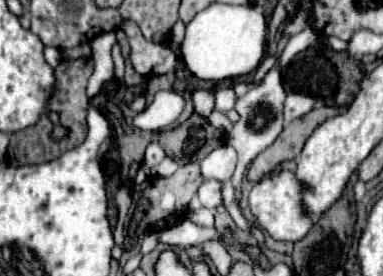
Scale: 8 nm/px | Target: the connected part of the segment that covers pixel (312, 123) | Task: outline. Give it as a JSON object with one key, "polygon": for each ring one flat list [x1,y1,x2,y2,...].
{"polygon":[[321,106,321,108,313,108,313,112,305,114,303,118,297,118,291,124,287,124,283,134,251,162,247,178,251,182,257,182,263,176,267,176,271,170,275,170,275,166,279,166,281,162,287,162,287,160,293,160,295,156,299,156,299,152,301,152,305,140,311,136,311,132,319,124,323,124,327,118,333,118,333,116,341,114,343,110,345,110,345,106,343,108]]}

